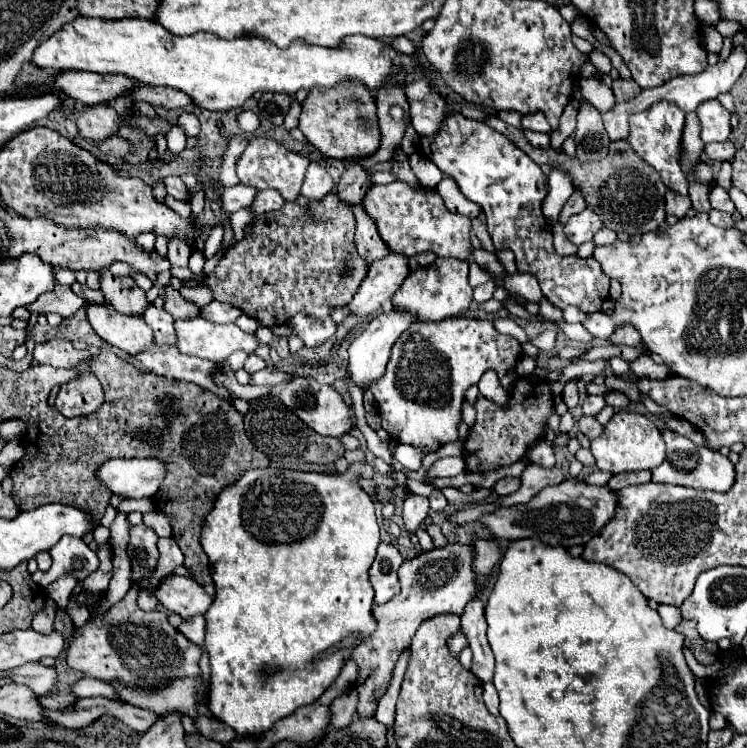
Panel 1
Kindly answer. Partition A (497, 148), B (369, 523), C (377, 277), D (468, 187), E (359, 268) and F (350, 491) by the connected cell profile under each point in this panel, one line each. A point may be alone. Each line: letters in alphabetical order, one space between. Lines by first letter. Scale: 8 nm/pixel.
A D
B F
C
E

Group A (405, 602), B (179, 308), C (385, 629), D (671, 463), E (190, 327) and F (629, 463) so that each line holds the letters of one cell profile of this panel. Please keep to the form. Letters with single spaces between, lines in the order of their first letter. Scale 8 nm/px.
A C
B
D
E
F

